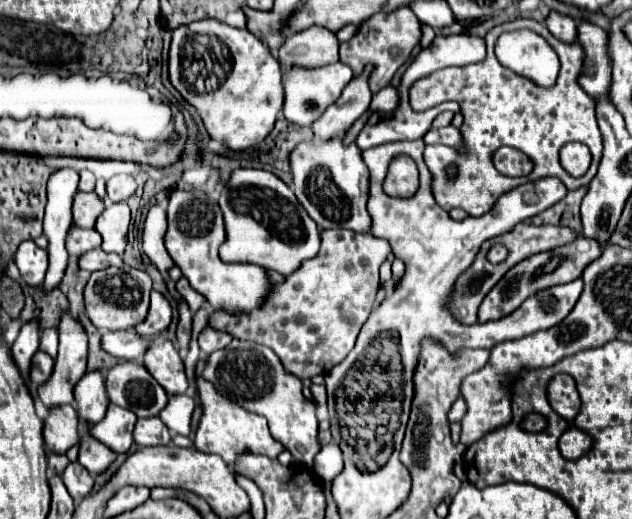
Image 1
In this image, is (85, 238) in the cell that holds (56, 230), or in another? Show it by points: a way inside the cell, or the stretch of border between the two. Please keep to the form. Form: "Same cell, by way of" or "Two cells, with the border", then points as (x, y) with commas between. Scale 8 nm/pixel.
Two cells, with the border (71, 258), (69, 256), (69, 253), (67, 252), (67, 249), (65, 248), (65, 240), (67, 237), (67, 232), (69, 231), (71, 224), (73, 224)

